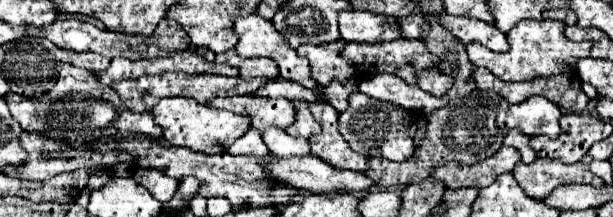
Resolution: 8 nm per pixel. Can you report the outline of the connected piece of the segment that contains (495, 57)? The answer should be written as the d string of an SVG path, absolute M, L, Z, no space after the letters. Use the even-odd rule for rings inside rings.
M523 20L517 26L509 30L509 44L511 48L507 52L493 52L485 48L483 44L471 42L467 44L467 54L473 66L483 66L489 68L497 78L505 82L519 82L519 80L533 80L539 76L553 76L553 74L567 74L577 68L577 62L581 58L587 58L591 54L591 40L569 40L565 38L567 26L563 22L555 20Z

